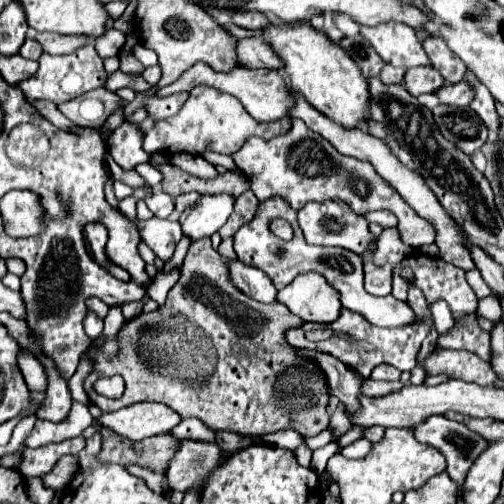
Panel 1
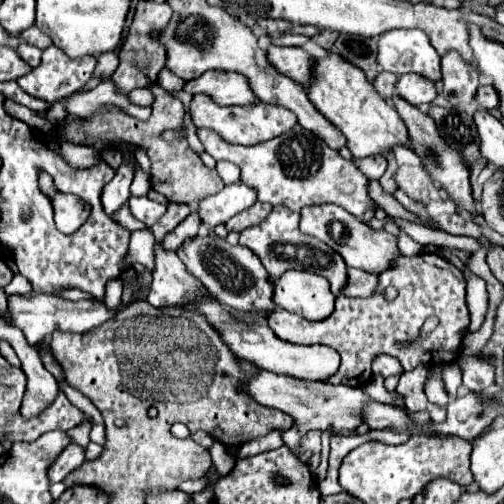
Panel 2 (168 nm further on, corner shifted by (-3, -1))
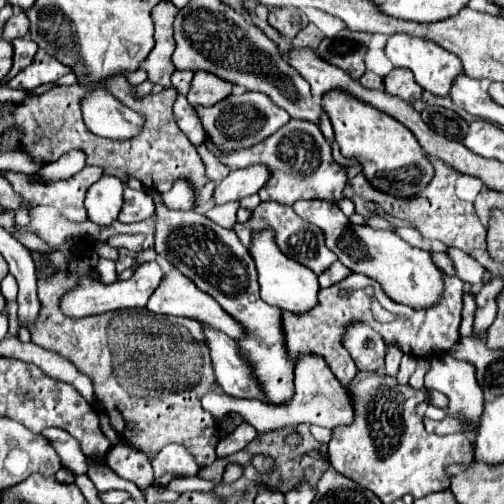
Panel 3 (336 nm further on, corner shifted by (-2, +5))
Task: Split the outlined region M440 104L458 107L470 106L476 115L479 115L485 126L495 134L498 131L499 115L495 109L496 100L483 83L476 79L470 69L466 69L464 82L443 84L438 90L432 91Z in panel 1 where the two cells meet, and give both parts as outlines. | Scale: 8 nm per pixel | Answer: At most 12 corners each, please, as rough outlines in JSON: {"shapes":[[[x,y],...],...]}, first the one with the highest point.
{"shapes":[[[469,68],[464,81],[474,88],[471,110],[489,131],[498,131],[500,118],[491,92]],[[467,81],[432,91],[440,104],[470,106],[474,88]]]}

